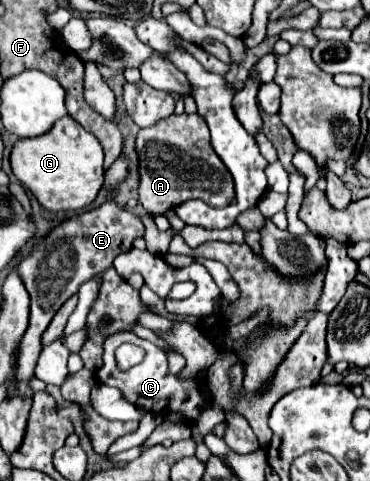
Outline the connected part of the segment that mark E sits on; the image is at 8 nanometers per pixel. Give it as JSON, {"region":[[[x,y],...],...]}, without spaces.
{"region":[[[106,200],[106,204],[102,204],[100,208],[88,210],[80,216],[62,222],[58,228],[54,228],[46,238],[38,242],[38,246],[28,258],[22,260],[22,266],[18,266],[18,274],[30,294],[32,312],[30,312],[30,326],[20,342],[20,354],[18,354],[16,394],[20,398],[32,398],[34,394],[30,388],[30,380],[34,378],[34,368],[42,352],[42,334],[48,328],[54,314],[60,310],[60,306],[72,294],[76,294],[78,288],[88,278],[108,270],[114,258],[130,250],[132,242],[142,236],[144,236],[142,220],[130,210],[118,206],[114,200]]]}

